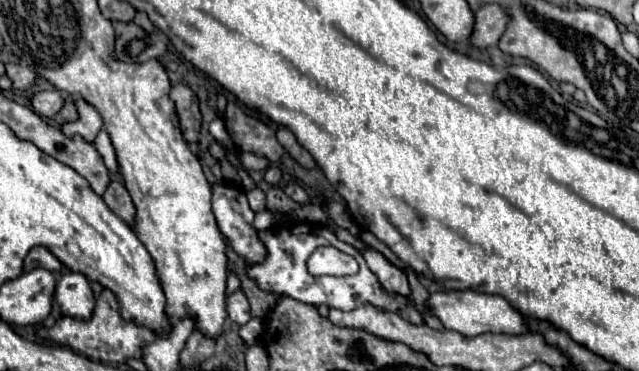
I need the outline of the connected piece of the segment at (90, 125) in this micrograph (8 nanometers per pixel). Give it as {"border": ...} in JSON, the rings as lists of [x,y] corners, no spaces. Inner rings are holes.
{"border":[[[75,97],[75,105],[77,105],[77,113],[79,113],[79,119],[75,121],[67,121],[61,125],[61,131],[65,137],[83,137],[87,143],[93,143],[95,135],[99,133],[99,129],[103,127],[103,121],[101,121],[101,115],[89,105],[85,103],[85,99],[81,97]]]}

